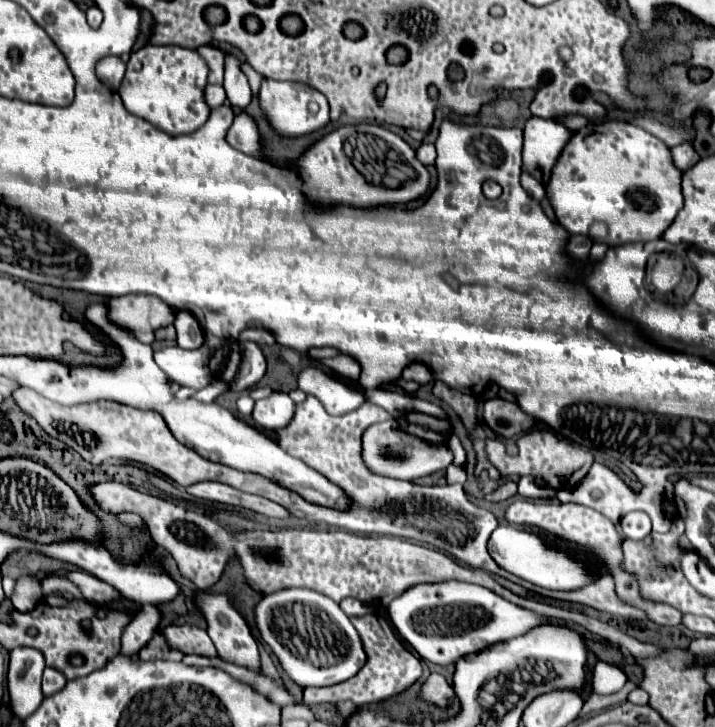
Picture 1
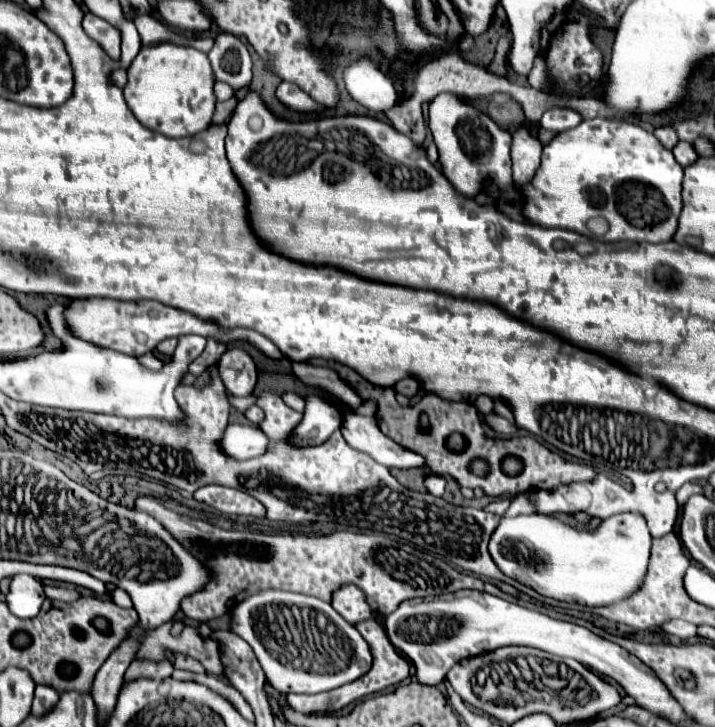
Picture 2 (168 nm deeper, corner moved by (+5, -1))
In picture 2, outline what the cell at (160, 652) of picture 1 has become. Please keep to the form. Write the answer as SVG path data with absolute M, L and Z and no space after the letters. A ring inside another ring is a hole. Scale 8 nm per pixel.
M132 661L130 667L126 669L124 683L136 681L136 679L168 679L172 675L174 667L170 661L154 663L154 661Z

